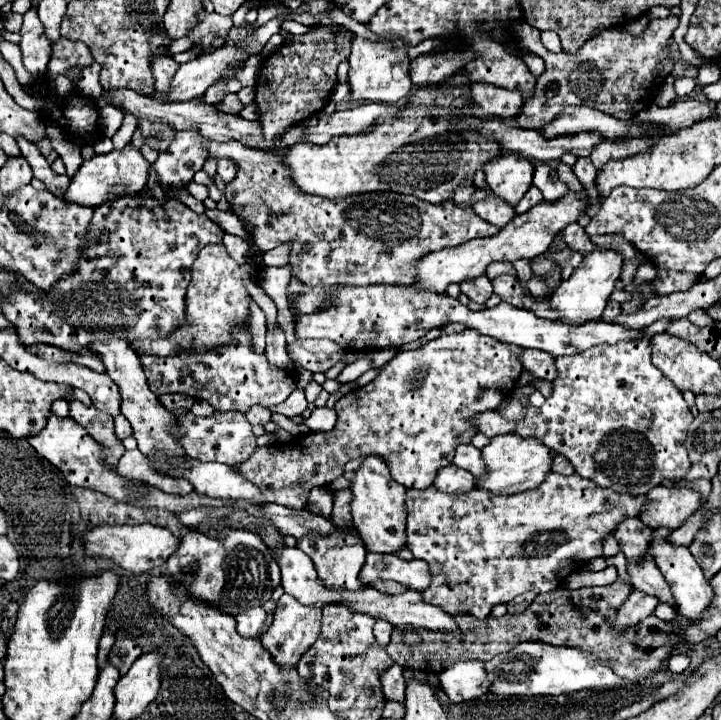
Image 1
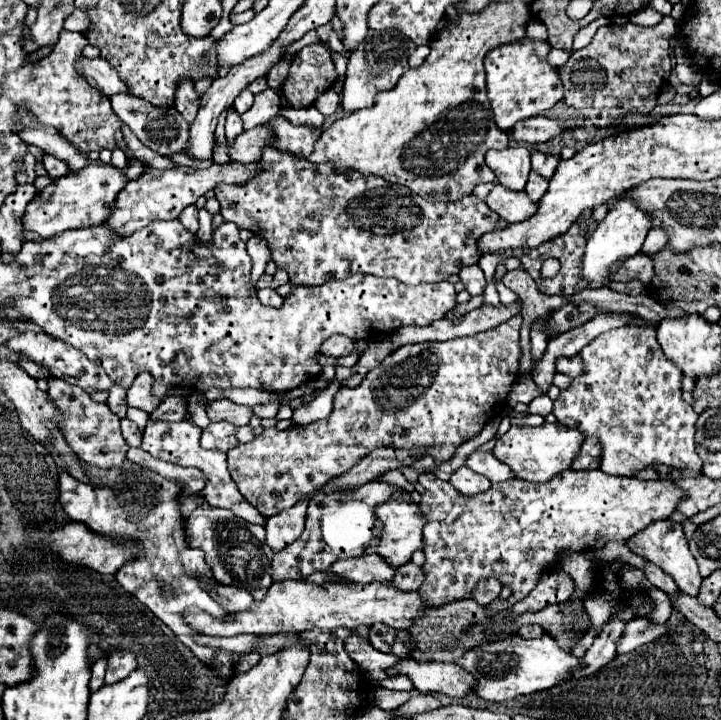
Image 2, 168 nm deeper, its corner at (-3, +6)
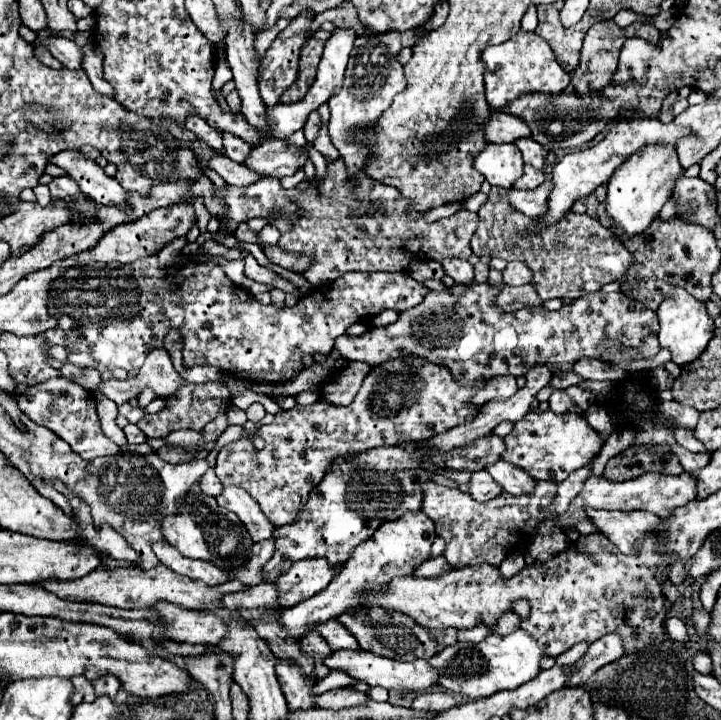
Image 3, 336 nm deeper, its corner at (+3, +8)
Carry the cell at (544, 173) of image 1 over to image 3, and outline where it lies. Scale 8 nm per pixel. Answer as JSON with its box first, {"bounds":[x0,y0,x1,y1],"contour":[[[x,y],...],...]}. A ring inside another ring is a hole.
{"bounds":[515,137,545,169],"contour":[[[521,137],[521,139],[515,141],[515,145],[521,149],[525,163],[533,165],[535,169],[543,169],[545,159],[543,159],[543,153],[541,153],[543,149],[541,149],[539,143],[535,143],[531,137]]]}

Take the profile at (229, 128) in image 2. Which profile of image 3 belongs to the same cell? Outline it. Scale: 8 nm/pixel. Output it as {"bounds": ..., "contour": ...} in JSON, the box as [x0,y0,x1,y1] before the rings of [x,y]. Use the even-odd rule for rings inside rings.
{"bounds":[223,133,253,163],"contour":[[[223,133],[223,143],[225,143],[227,157],[237,163],[245,163],[245,157],[249,157],[249,149],[253,149],[249,143],[241,141],[239,137],[235,137],[231,133]]]}

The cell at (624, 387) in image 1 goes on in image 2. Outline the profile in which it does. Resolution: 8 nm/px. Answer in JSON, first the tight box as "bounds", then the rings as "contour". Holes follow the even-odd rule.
{"bounds":[553,325,701,477],"contour":[[[627,325],[611,329],[595,337],[579,353],[583,359],[583,375],[575,377],[567,389],[561,391],[553,403],[553,415],[565,427],[575,427],[583,437],[597,437],[601,443],[601,471],[607,475],[633,477],[639,471],[663,463],[675,469],[693,469],[701,471],[701,457],[695,451],[695,423],[697,413],[681,397],[681,379],[683,373],[665,359],[659,343],[657,329],[653,325]]]}

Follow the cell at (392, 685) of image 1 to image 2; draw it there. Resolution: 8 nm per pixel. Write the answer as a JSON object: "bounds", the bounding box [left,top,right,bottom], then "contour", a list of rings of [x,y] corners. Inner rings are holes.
{"bounds":[347,635,401,679],"contour":[[[353,635],[351,639],[347,639],[347,651],[351,655],[351,659],[371,677],[371,679],[387,679],[391,675],[387,675],[387,669],[395,667],[395,663],[399,663],[401,659],[397,655],[387,655],[387,653],[379,653],[377,649],[373,649],[369,645],[369,641]]]}

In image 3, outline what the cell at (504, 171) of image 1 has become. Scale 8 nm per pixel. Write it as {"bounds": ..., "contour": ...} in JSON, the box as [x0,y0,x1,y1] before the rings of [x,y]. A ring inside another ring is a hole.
{"bounds":[473,145,523,187],"contour":[[[487,145],[477,157],[473,167],[483,173],[483,177],[497,187],[513,187],[513,183],[523,175],[521,151],[509,145]]]}

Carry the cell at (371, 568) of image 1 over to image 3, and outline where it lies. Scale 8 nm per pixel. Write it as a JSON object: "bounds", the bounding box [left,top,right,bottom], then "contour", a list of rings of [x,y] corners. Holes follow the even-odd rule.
{"bounds":[277,559,339,609],"contour":[[[303,559],[297,561],[277,577],[277,589],[281,589],[281,605],[285,609],[313,597],[323,591],[331,579],[339,573],[339,567],[331,567],[327,559]]]}

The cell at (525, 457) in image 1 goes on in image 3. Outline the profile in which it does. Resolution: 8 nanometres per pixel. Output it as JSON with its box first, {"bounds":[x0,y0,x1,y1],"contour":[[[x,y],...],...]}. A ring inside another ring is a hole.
{"bounds":[501,409,603,483],"contour":[[[551,409],[547,411],[529,411],[521,421],[515,423],[513,431],[505,437],[507,449],[501,459],[509,461],[523,471],[527,471],[537,481],[555,481],[561,483],[569,477],[571,471],[589,465],[603,447],[601,435],[587,423],[585,415],[573,417],[573,413],[565,413],[565,417],[555,415]]]}

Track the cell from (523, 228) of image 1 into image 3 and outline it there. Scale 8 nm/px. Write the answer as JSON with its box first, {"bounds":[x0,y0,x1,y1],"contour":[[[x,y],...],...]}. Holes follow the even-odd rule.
{"bounds":[539,117,689,227],"contour":[[[641,117],[641,119],[629,119],[629,121],[621,121],[617,123],[603,141],[599,141],[597,145],[593,145],[591,149],[581,149],[575,153],[565,155],[559,163],[553,165],[553,173],[551,173],[551,181],[553,181],[553,191],[549,195],[549,211],[547,215],[539,217],[539,221],[549,227],[553,223],[557,223],[569,209],[571,205],[579,199],[579,197],[587,197],[591,195],[601,183],[607,183],[613,175],[613,171],[627,161],[635,151],[639,151],[641,147],[649,145],[649,143],[665,143],[665,145],[677,145],[677,141],[689,135],[689,131],[685,127],[679,127],[675,123],[661,123],[657,117]]]}

